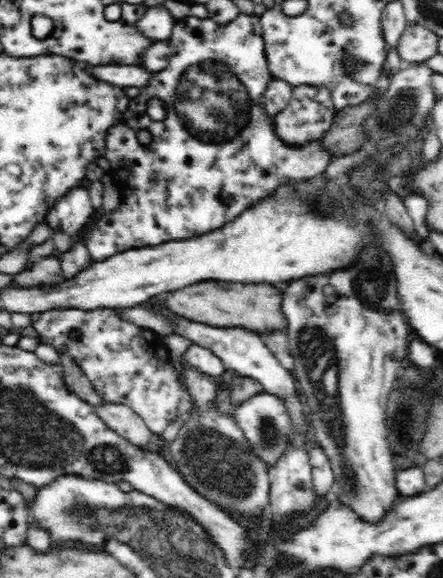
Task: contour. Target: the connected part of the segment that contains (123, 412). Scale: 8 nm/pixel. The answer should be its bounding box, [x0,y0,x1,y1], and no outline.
[95,401,153,448]

